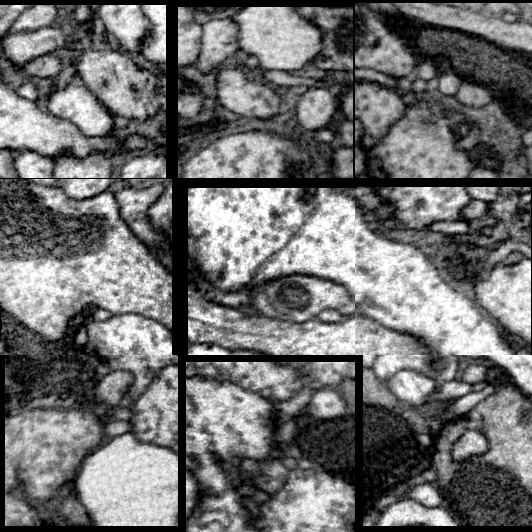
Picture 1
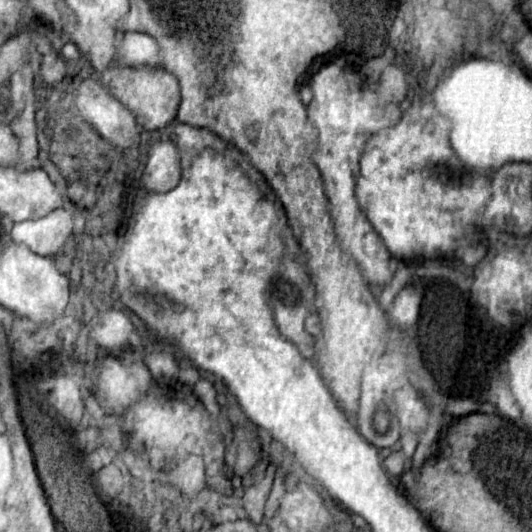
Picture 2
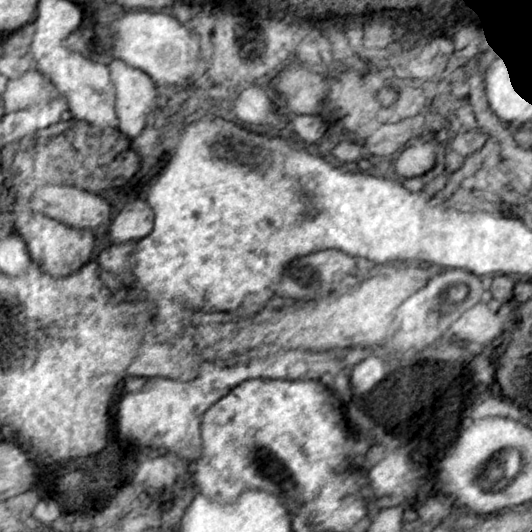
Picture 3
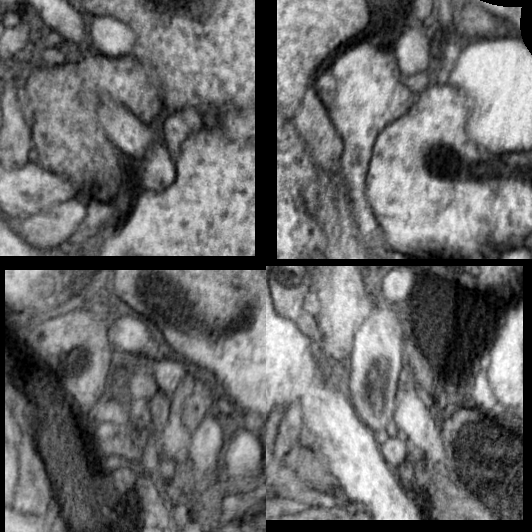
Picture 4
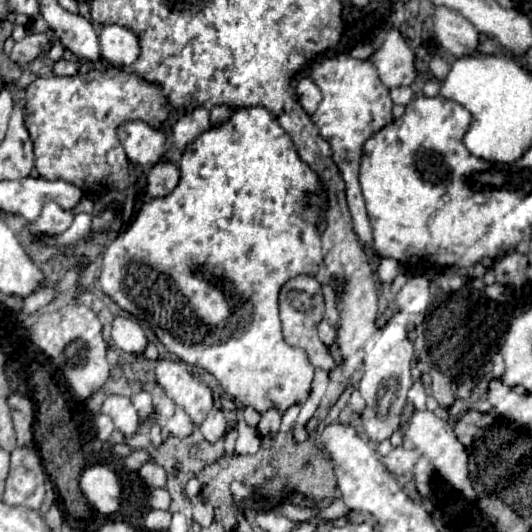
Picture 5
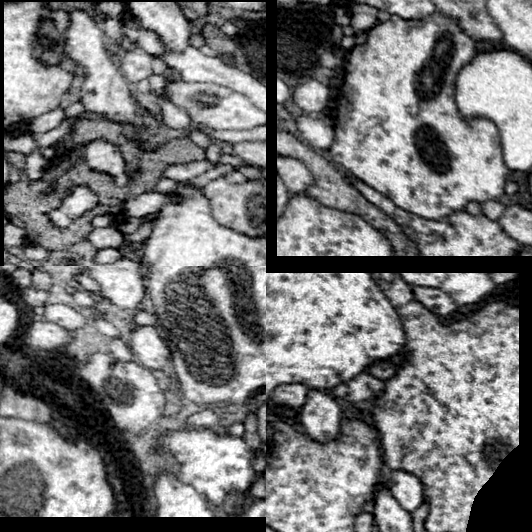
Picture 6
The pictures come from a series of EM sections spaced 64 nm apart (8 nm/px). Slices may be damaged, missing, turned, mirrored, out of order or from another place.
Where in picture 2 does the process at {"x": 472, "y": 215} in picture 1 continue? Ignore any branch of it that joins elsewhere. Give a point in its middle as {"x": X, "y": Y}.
{"x": 213, "y": 461}

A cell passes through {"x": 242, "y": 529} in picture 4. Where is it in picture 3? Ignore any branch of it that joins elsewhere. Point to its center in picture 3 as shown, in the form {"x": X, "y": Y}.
{"x": 466, "y": 115}

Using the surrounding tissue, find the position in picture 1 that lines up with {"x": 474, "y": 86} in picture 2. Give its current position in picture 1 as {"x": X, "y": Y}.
{"x": 101, "y": 477}

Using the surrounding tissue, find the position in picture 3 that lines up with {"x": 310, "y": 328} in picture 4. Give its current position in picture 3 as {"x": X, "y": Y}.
{"x": 372, "y": 270}

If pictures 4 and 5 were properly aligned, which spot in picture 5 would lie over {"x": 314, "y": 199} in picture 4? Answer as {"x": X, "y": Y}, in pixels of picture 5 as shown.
{"x": 304, "y": 197}

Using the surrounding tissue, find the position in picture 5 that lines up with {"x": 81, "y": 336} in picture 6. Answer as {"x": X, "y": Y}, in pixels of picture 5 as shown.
{"x": 116, "y": 397}

